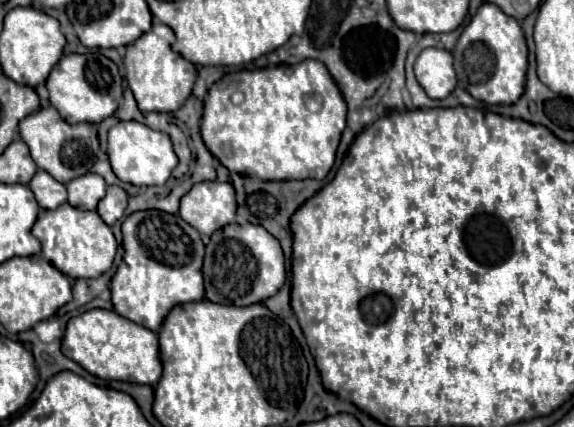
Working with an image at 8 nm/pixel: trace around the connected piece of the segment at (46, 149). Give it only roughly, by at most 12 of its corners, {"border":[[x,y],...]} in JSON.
{"border":[[46,106],[20,122],[20,138],[54,180],[88,174],[96,128],[68,124]]}

